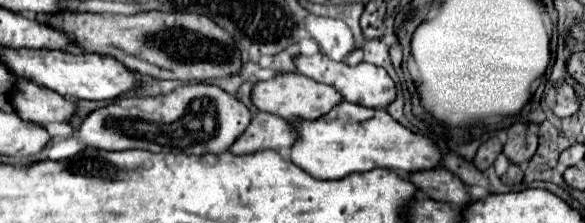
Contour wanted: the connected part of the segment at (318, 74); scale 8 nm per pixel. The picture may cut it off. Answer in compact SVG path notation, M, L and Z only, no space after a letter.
M324 54L298 56L294 62L296 62L300 74L304 74L304 76L316 80L316 82L334 86L344 96L344 100L348 100L348 102L354 102L354 104L360 104L360 106L366 106L366 108L386 108L388 104L392 104L396 100L396 84L388 76L388 72L380 66L374 66L374 64L368 64L368 62L362 62L358 66L346 66L342 62L330 60Z

